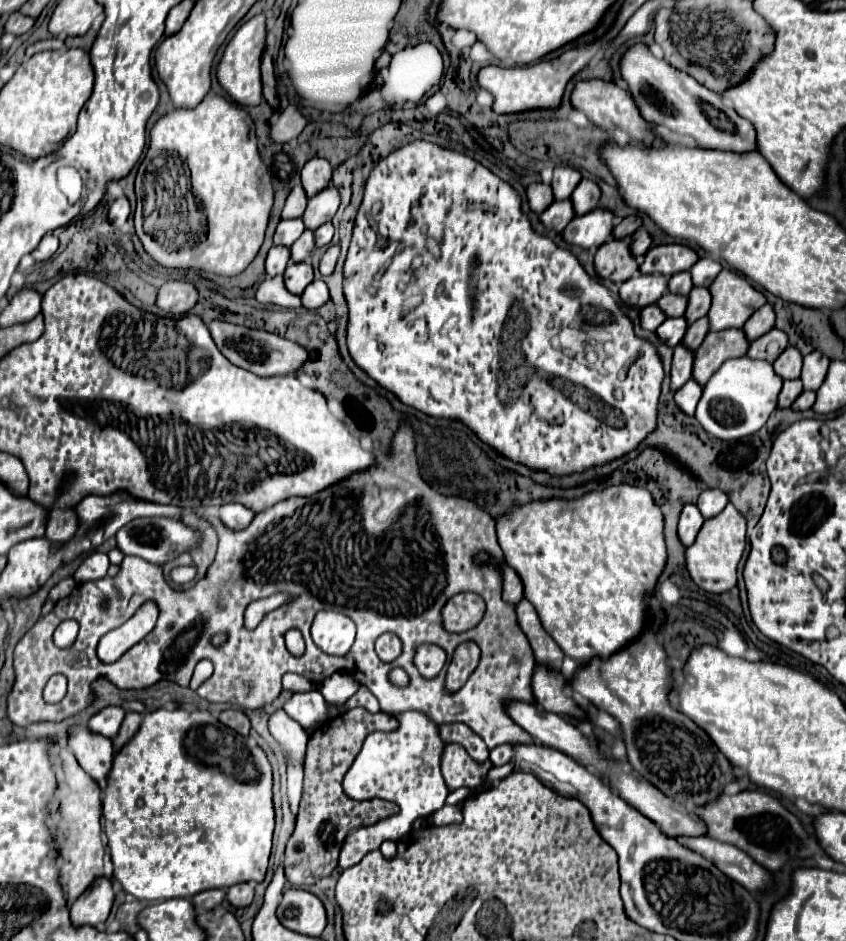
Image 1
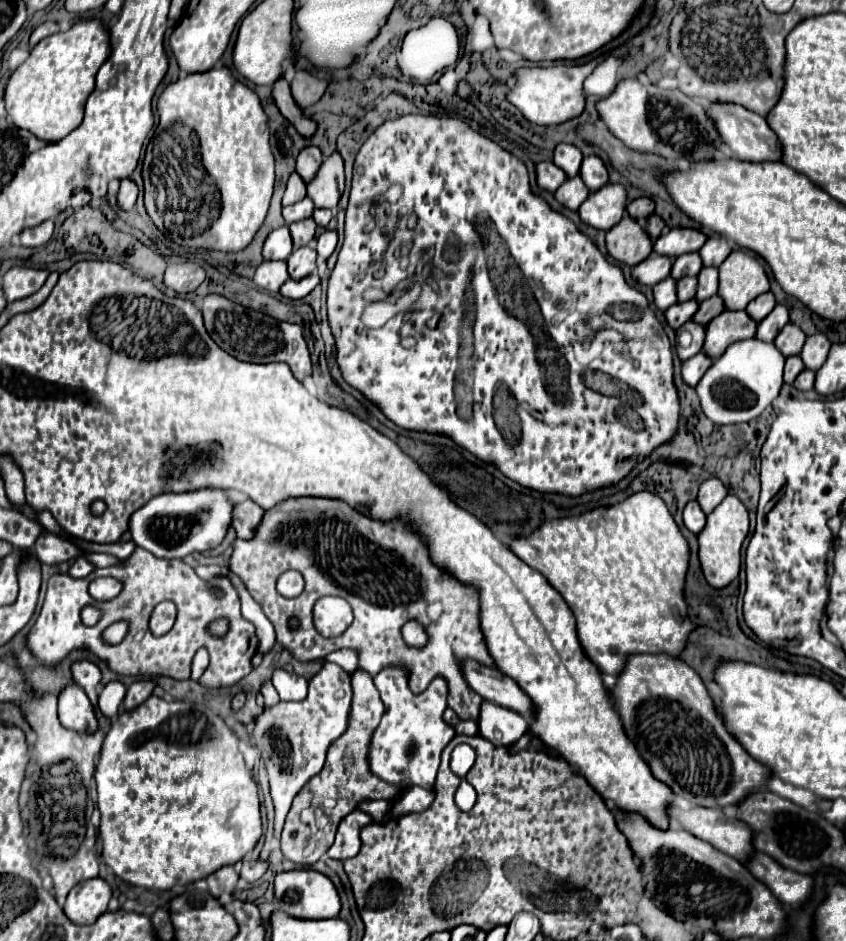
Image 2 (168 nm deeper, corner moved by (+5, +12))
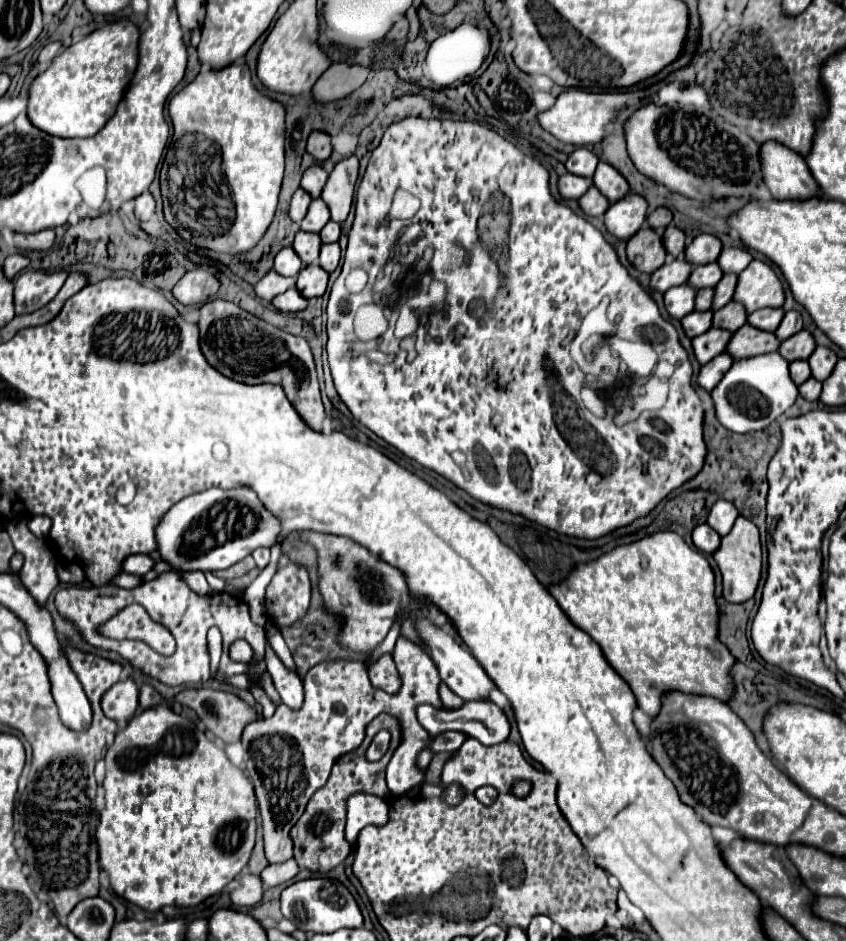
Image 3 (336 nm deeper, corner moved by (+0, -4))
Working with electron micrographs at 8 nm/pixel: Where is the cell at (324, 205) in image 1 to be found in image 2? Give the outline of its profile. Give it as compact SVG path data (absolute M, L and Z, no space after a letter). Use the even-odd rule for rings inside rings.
M333 152L319 168L317 176L307 184L307 196L313 200L315 208L335 208L345 186L343 160Z

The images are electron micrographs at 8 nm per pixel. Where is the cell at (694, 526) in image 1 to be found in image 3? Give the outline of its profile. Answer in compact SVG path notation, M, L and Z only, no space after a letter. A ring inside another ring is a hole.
M700 524L694 528L692 532L692 540L694 540L694 546L702 552L708 552L708 554L714 554L720 546L720 534L714 532L708 524Z

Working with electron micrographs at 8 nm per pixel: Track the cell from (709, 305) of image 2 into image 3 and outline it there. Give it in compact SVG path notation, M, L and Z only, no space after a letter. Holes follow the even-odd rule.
M732 300L724 308L720 308L720 310L714 312L712 326L714 328L724 328L724 330L730 330L730 332L736 332L746 322L746 316L748 316L746 314L746 308L740 302Z

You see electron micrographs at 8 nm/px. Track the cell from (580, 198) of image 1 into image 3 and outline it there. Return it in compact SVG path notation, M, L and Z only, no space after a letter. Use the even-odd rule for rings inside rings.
M600 162L594 174L594 186L614 204L620 198L624 198L630 192L630 186L626 182L626 178L610 164Z

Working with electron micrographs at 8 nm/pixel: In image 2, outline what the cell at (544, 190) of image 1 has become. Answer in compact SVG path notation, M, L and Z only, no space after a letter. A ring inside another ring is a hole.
M539 162L537 164L537 186L545 192L555 192L567 180L565 172L557 168L553 162Z

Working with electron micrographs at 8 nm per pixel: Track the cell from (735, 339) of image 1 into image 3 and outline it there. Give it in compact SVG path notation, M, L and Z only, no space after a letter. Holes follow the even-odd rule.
M744 324L732 336L726 352L736 360L740 360L740 358L752 358L752 356L776 352L778 348L780 348L780 340L776 340L774 332L762 332L750 324Z

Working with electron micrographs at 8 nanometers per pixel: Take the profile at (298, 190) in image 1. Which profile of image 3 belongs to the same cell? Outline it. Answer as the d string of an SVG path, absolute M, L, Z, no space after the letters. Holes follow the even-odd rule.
M298 188L292 196L292 202L290 202L290 208L288 208L288 216L294 220L294 222L302 222L302 218L306 216L308 212L308 206L310 206L312 198L308 196L308 192L304 192L302 188Z

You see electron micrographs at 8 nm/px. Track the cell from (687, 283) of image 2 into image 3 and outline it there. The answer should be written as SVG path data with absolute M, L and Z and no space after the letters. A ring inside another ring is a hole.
M702 288L696 294L696 310L708 310L712 306L714 298L714 288Z

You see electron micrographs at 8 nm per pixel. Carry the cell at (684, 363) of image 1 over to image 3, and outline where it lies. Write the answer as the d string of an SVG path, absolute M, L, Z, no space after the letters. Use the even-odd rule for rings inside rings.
M710 328L708 332L696 336L692 340L692 346L694 346L694 354L696 354L698 362L708 364L714 356L722 354L726 350L730 338L732 338L732 334L726 330L720 330L720 328Z

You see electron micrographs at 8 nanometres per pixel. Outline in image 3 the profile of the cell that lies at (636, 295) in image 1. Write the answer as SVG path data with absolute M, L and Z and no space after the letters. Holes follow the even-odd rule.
M676 258L672 264L664 264L662 268L658 268L654 274L652 274L652 280L650 280L650 286L658 292L666 292L668 288L672 286L680 286L680 284L686 284L688 276L692 272L692 264L686 260L686 258Z

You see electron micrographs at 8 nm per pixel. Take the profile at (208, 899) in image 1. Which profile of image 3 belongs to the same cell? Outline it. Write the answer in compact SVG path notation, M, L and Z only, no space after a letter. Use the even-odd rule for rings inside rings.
M244 874L230 884L230 898L236 906L254 906L262 900L262 894L262 880L256 874Z

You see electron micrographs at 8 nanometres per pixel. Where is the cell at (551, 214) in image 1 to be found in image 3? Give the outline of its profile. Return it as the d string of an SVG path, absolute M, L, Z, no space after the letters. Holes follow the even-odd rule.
M592 186L580 200L580 208L588 214L588 216L604 216L604 212L608 210L610 202L600 194L600 190L596 186Z

